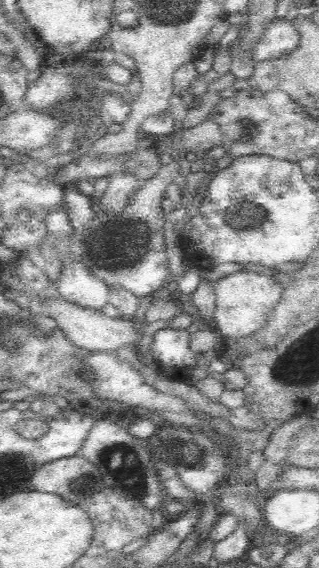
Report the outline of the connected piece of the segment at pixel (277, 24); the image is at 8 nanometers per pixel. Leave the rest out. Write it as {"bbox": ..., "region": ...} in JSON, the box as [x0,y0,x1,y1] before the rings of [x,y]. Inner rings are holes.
{"bbox":[254,18,299,60],"region":[[[285,18],[272,21],[254,47],[254,60],[279,59],[299,45],[299,33],[293,23]]]}

